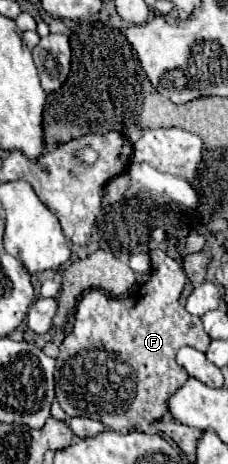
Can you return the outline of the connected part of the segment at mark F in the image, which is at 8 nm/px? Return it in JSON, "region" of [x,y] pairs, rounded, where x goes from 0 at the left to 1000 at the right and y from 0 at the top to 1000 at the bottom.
{"region":[[[702,537],[658,541],[658,558],[667,597],[588,640],[518,644],[439,623],[404,623],[342,653],[325,709],[263,744],[237,804],[246,860],[298,899],[421,903],[518,933],[649,929],[649,920],[737,886],[737,856],[754,856],[754,847],[772,847],[825,821],[825,804],[763,778],[772,756],[807,744],[833,744],[868,756],[912,752],[921,726],[895,718],[877,683],[833,679],[789,657],[789,631],[816,610],[807,580]]]}

